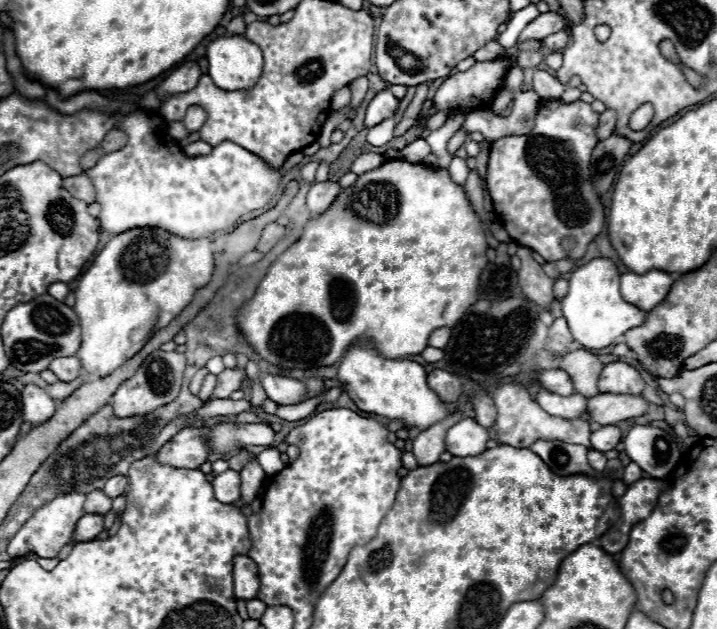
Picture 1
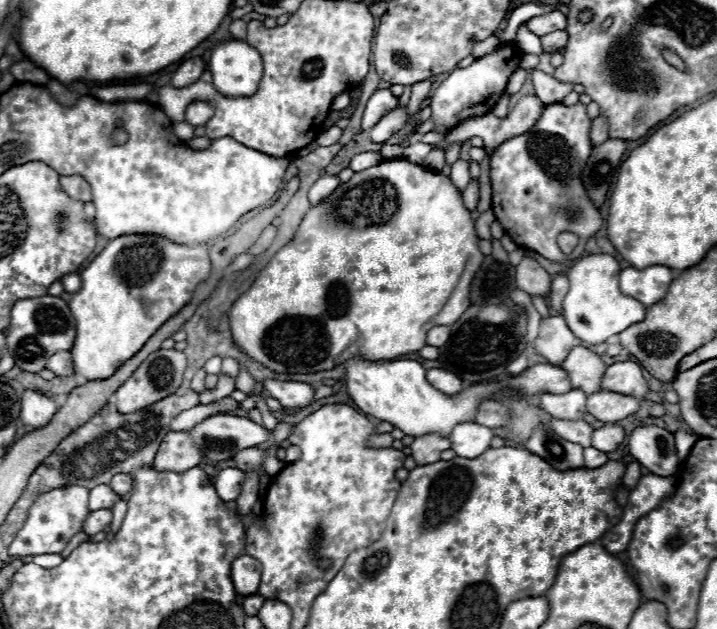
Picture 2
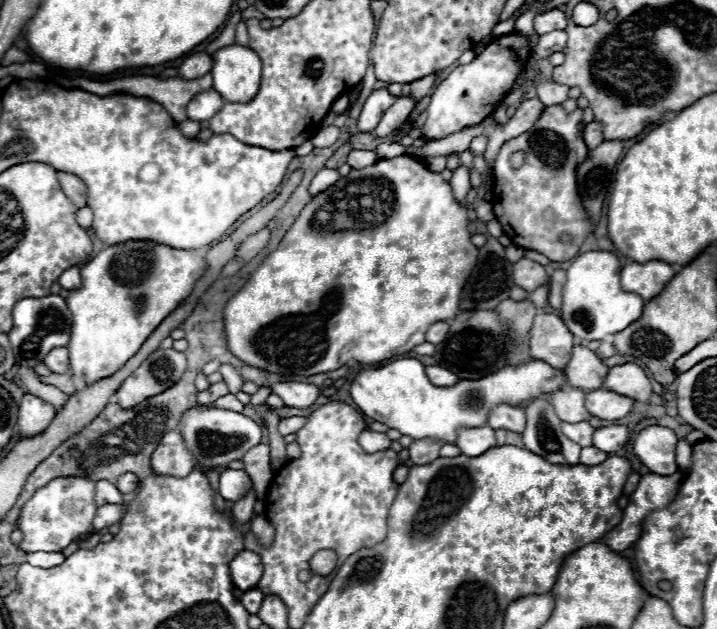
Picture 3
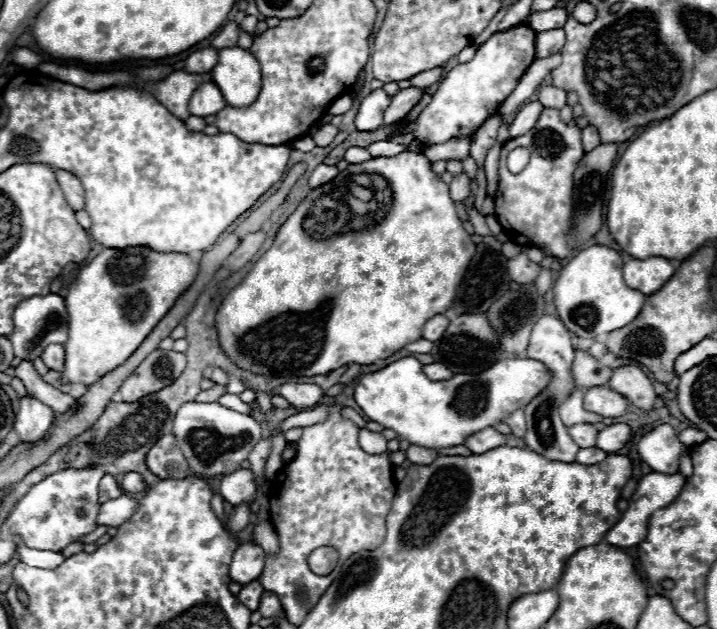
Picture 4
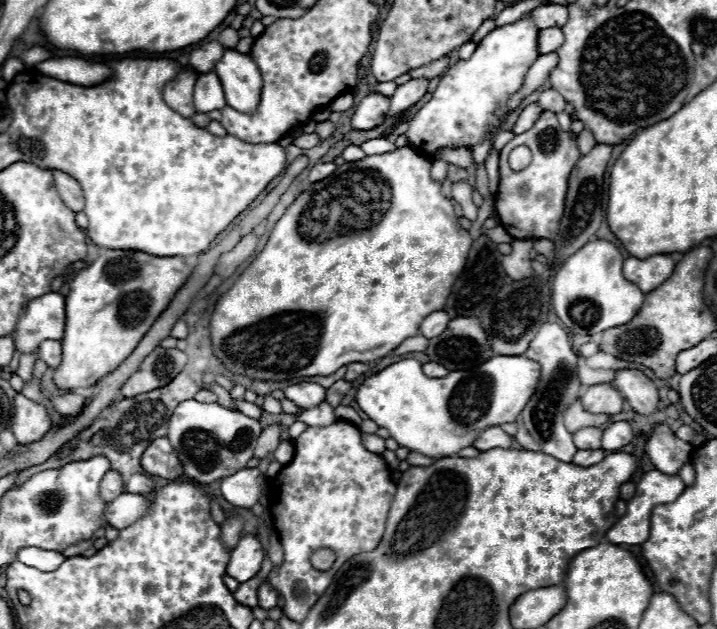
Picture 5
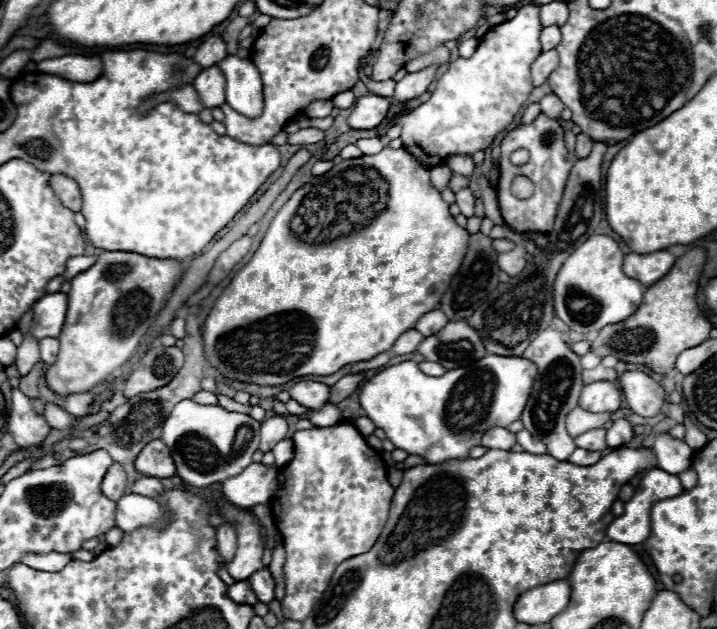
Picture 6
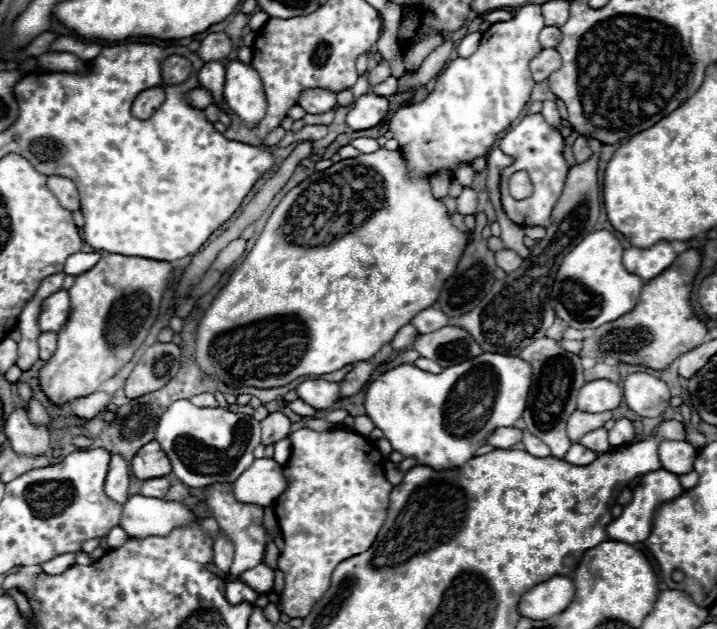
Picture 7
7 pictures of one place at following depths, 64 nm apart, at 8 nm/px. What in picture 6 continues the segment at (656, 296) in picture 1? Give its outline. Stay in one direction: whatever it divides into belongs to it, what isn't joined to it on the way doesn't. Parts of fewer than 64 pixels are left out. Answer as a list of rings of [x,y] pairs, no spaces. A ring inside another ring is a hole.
[[[658,250],[644,256],[632,252],[624,256],[624,274],[638,280],[644,288],[650,288],[672,270],[674,262],[676,258],[668,250]]]

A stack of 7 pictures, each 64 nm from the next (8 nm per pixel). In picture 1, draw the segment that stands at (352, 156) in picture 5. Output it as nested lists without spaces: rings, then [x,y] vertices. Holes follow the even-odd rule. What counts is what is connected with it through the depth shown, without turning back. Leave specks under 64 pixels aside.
[[[362,154],[362,156],[358,156],[356,158],[356,162],[352,164],[352,172],[354,174],[366,174],[366,172],[370,172],[370,170],[374,170],[374,168],[378,168],[378,166],[382,166],[386,162],[386,158],[382,156],[382,154]]]

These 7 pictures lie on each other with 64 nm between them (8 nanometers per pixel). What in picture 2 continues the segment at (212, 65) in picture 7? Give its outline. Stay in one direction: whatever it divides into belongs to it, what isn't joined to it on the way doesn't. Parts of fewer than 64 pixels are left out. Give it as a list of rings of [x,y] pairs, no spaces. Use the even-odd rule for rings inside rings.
[[[192,102],[188,106],[188,110],[186,110],[186,122],[190,126],[198,128],[198,126],[206,124],[212,118],[212,114],[214,114],[214,108],[210,104],[206,104],[206,102]]]

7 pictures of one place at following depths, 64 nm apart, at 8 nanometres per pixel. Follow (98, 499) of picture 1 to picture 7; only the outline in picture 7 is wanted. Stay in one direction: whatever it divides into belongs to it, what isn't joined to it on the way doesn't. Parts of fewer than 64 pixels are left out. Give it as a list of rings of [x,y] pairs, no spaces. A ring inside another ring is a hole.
[[[112,456],[106,482],[104,482],[106,496],[118,504],[124,504],[128,498],[128,482],[130,482],[130,474],[128,474],[126,460],[120,456]]]

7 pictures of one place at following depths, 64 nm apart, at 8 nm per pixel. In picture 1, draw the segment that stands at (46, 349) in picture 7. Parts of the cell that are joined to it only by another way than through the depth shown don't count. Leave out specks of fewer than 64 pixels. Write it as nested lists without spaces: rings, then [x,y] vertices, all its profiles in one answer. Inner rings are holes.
[[[72,356],[72,358],[56,358],[56,362],[52,362],[52,366],[48,366],[56,376],[58,376],[58,380],[62,380],[62,382],[72,382],[72,380],[76,380],[78,376],[80,376],[80,370],[82,370],[82,366],[80,366],[80,360],[76,358],[76,356]]]

